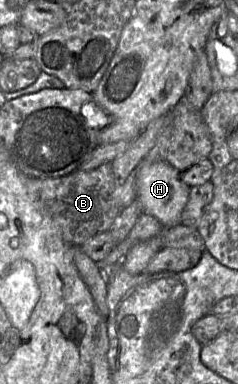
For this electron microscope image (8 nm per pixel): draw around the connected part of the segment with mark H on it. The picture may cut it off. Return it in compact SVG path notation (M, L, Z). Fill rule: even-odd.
M164 159L143 164L136 175L136 190L142 205L142 213L153 216L165 228L181 223L182 212L188 202L190 189L182 182L180 171Z

